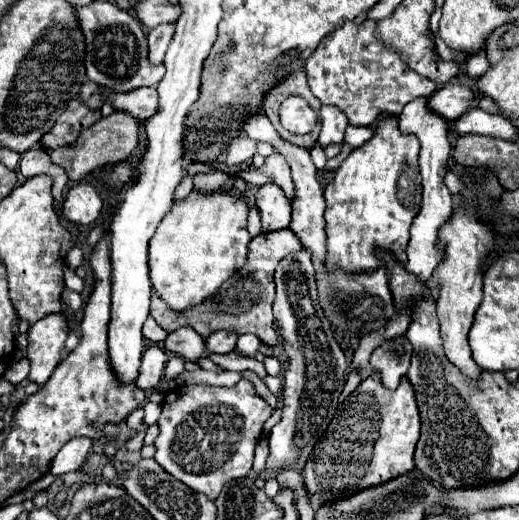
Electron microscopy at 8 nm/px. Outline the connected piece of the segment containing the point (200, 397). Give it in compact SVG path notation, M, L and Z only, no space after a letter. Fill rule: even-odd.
M240 380L232 388L200 384L176 386L162 400L154 460L176 480L216 500L228 480L248 476L252 470L254 448L270 414L272 408L258 398L254 384L248 380Z

